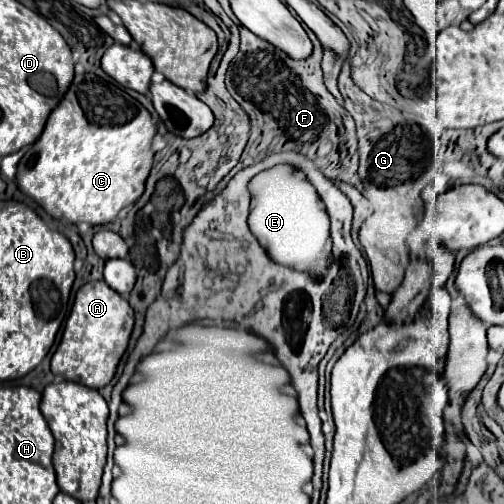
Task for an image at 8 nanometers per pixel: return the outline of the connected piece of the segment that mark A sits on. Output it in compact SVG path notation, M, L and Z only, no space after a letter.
M93 281L77 291L75 305L65 323L61 343L51 357L51 371L69 381L83 383L91 389L103 389L117 373L119 361L129 347L135 325L135 311L125 297L105 281Z

